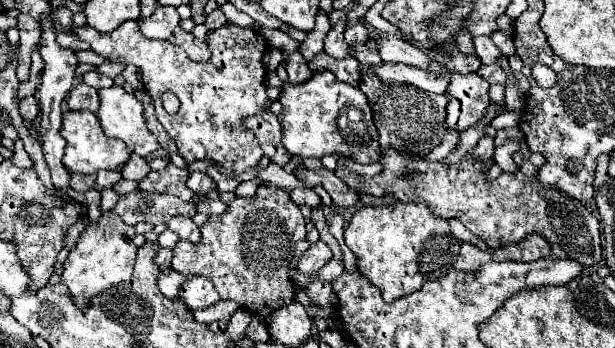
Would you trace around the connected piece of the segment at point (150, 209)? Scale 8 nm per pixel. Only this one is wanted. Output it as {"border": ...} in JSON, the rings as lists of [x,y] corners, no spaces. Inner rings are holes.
{"border":[[[136,191],[130,195],[122,195],[114,211],[128,225],[136,225],[140,221],[158,225],[158,223],[166,223],[174,215],[194,217],[196,205],[184,203],[174,195],[144,195],[142,191]]]}

